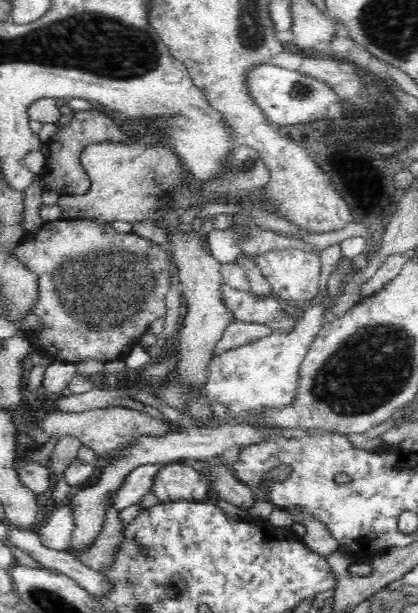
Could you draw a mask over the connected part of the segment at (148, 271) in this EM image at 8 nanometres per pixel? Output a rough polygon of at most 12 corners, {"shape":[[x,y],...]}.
{"shape":[[42,222],[33,350],[124,360],[166,316],[171,258],[133,232]]}

